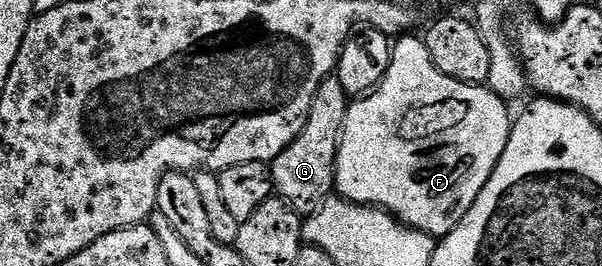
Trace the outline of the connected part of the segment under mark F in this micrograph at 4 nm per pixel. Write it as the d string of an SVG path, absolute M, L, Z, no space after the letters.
M412 35L401 36L404 38L393 44L392 62L379 87L369 97L349 104L336 156L335 192L345 201L382 209L412 229L443 239L474 207L474 199L478 199L502 151L506 151L514 121L508 118L509 106L504 98L484 85L467 85L442 75L423 40L408 36Z

